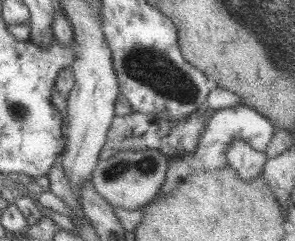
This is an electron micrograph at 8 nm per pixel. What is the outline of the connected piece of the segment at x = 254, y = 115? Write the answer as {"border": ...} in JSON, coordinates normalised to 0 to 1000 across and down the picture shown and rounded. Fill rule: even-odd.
{"border":[[[834,440],[776,444],[712,465],[695,527],[685,527],[658,622],[647,635],[620,631],[614,643],[573,660],[576,680],[563,701],[556,755],[536,801],[576,801],[597,784],[610,743],[627,743],[644,718],[685,701],[749,701],[773,685],[766,627],[776,598],[800,577],[834,585],[864,627],[892,635],[932,535],[902,485]]]}

